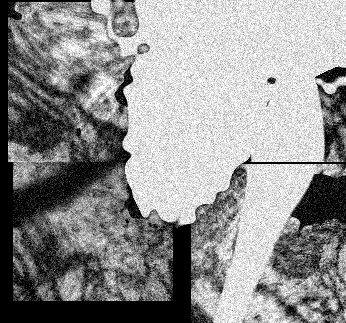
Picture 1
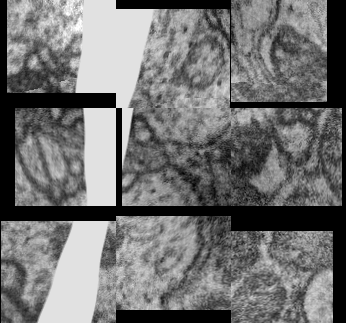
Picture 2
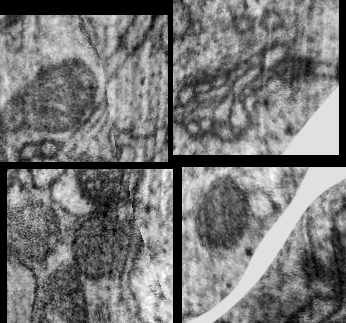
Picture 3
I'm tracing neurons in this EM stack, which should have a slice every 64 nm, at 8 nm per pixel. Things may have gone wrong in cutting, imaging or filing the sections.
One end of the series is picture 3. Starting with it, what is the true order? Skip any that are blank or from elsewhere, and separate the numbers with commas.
3, 2, 1

